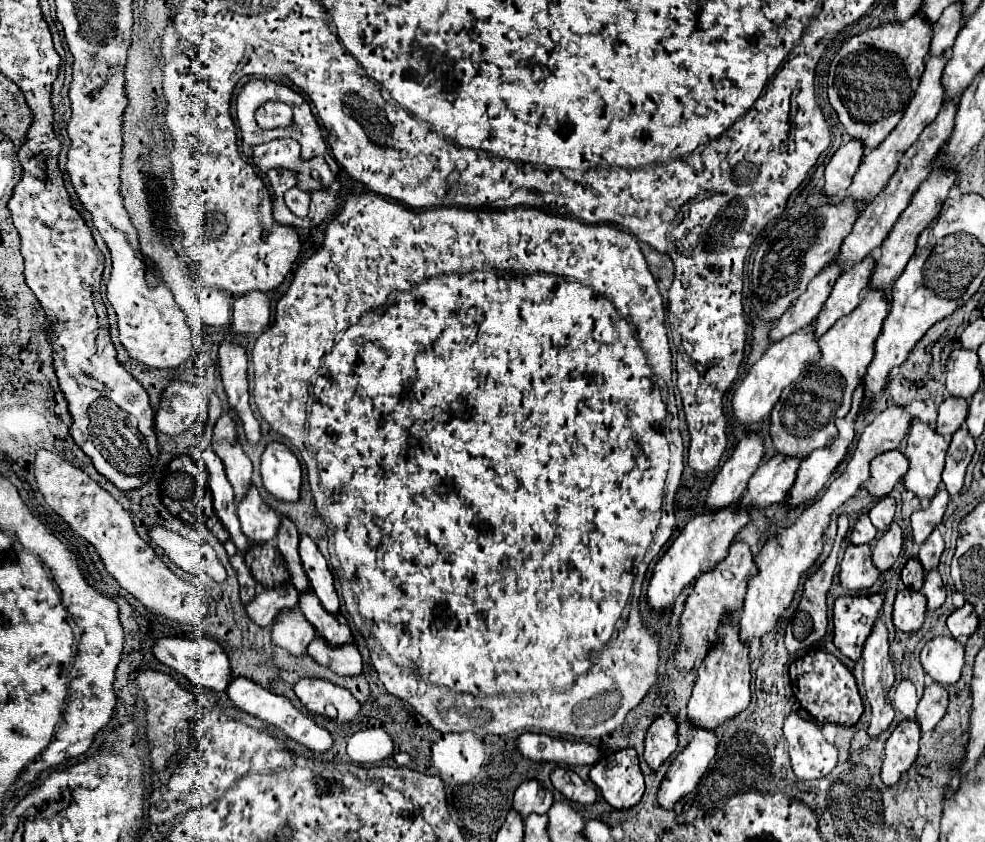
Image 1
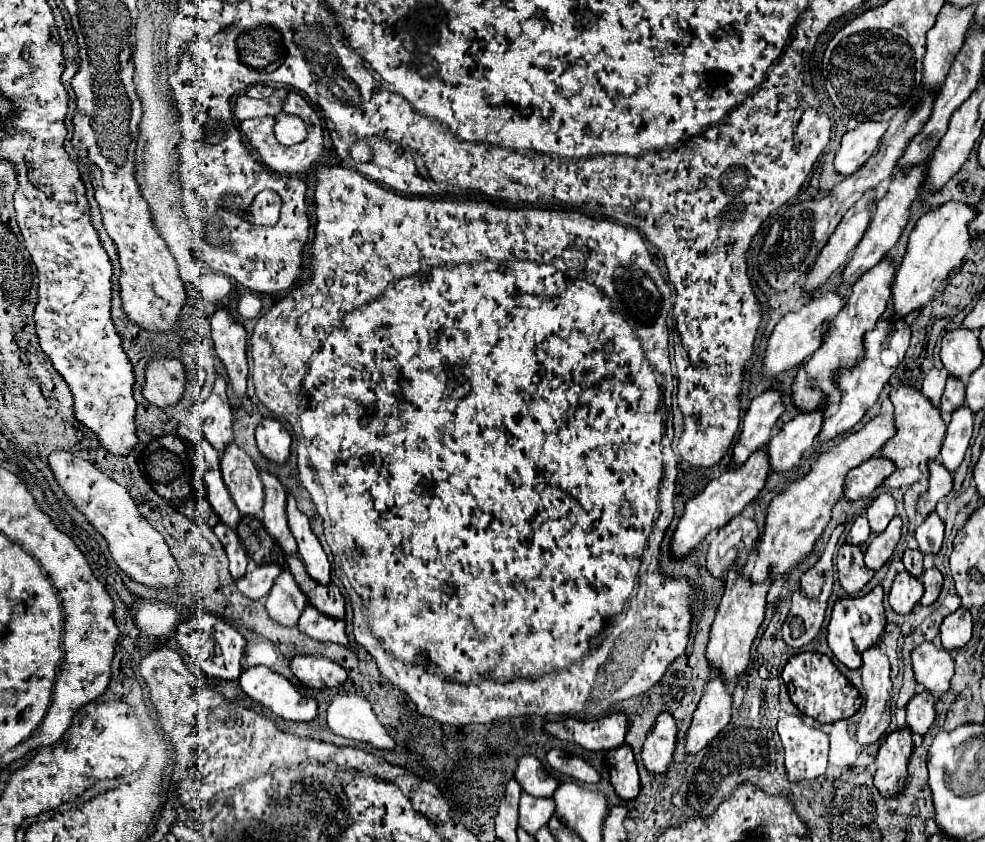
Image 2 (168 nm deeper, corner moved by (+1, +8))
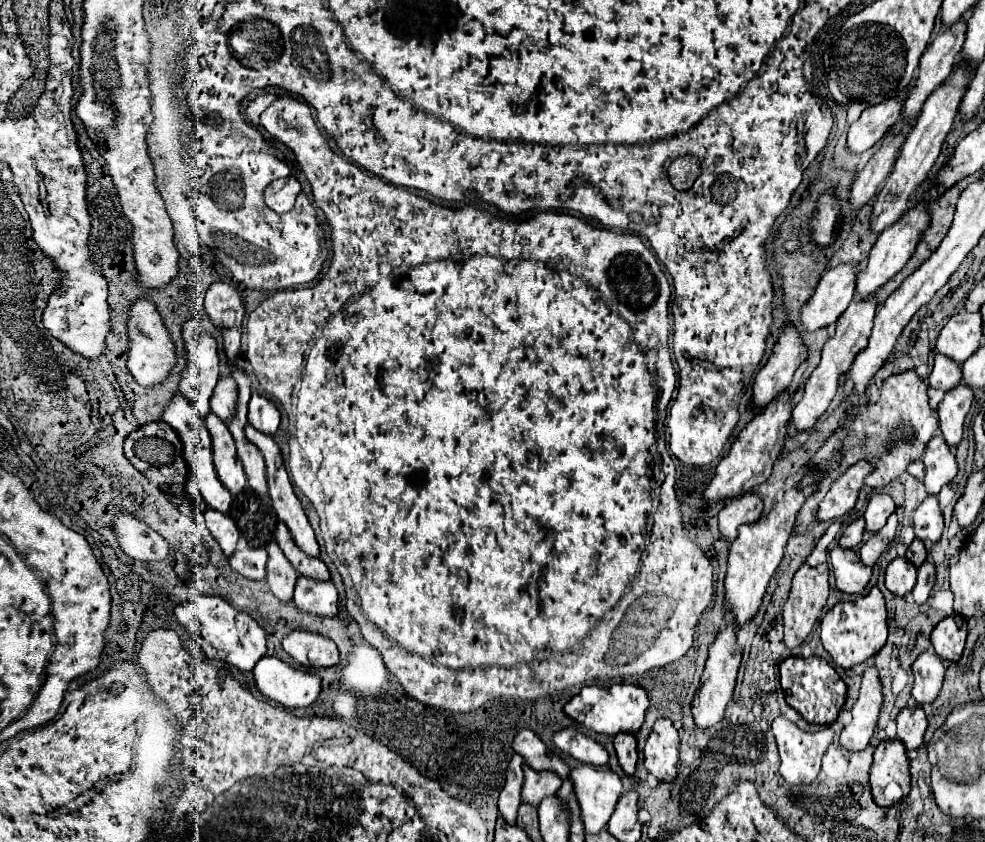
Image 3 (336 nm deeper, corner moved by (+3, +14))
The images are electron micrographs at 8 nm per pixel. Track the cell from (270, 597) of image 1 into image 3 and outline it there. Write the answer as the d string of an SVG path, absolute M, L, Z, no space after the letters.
M248 547L244 551L236 551L230 557L232 569L248 579L264 579L266 577L266 549L264 547Z

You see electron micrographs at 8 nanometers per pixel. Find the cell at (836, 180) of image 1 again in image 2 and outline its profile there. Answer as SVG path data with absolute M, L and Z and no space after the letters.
M858 123L856 129L846 131L840 149L836 151L836 171L840 175L856 173L878 149L886 127L888 123Z

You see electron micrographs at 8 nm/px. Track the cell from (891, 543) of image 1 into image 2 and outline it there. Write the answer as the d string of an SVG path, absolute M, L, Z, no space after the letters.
M894 515L890 525L886 527L886 531L878 533L868 543L868 549L864 553L864 561L870 569L874 569L874 571L880 569L892 557L892 551L894 551L896 543L900 541L900 527L902 527L902 521L900 521L898 515Z

